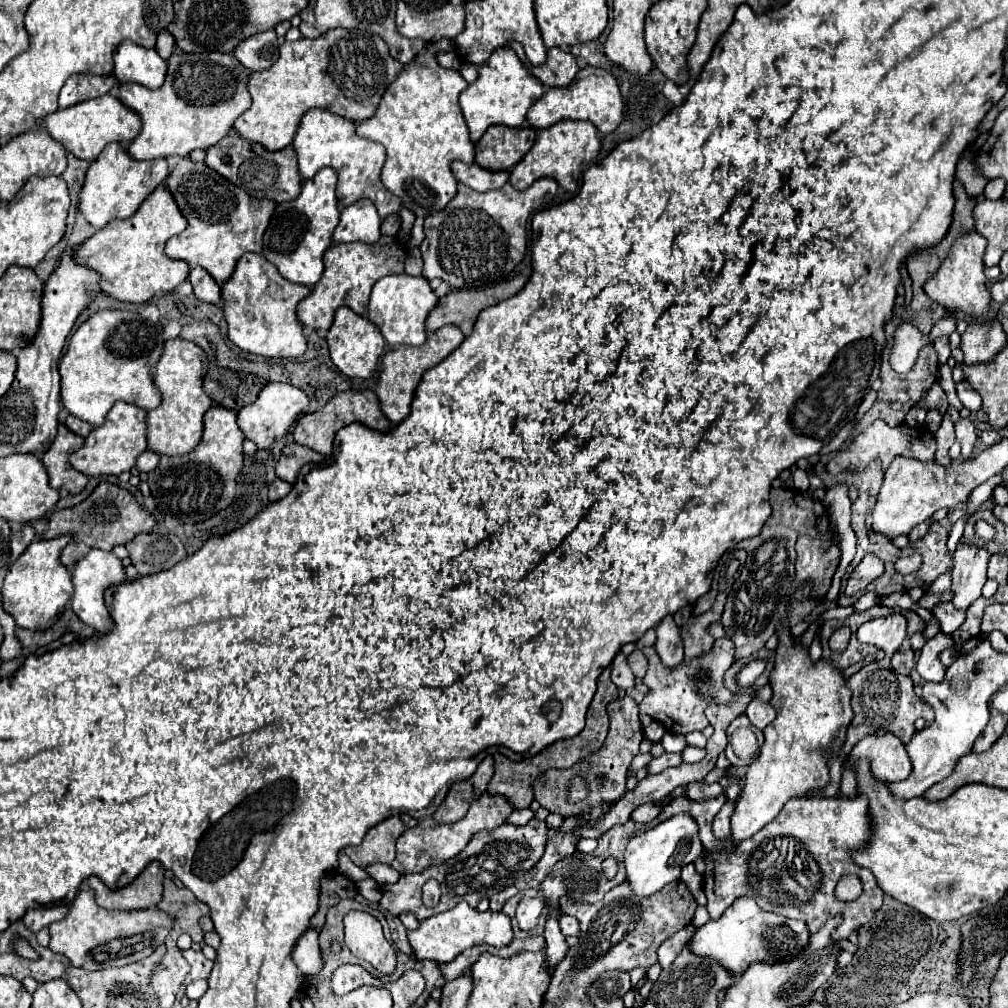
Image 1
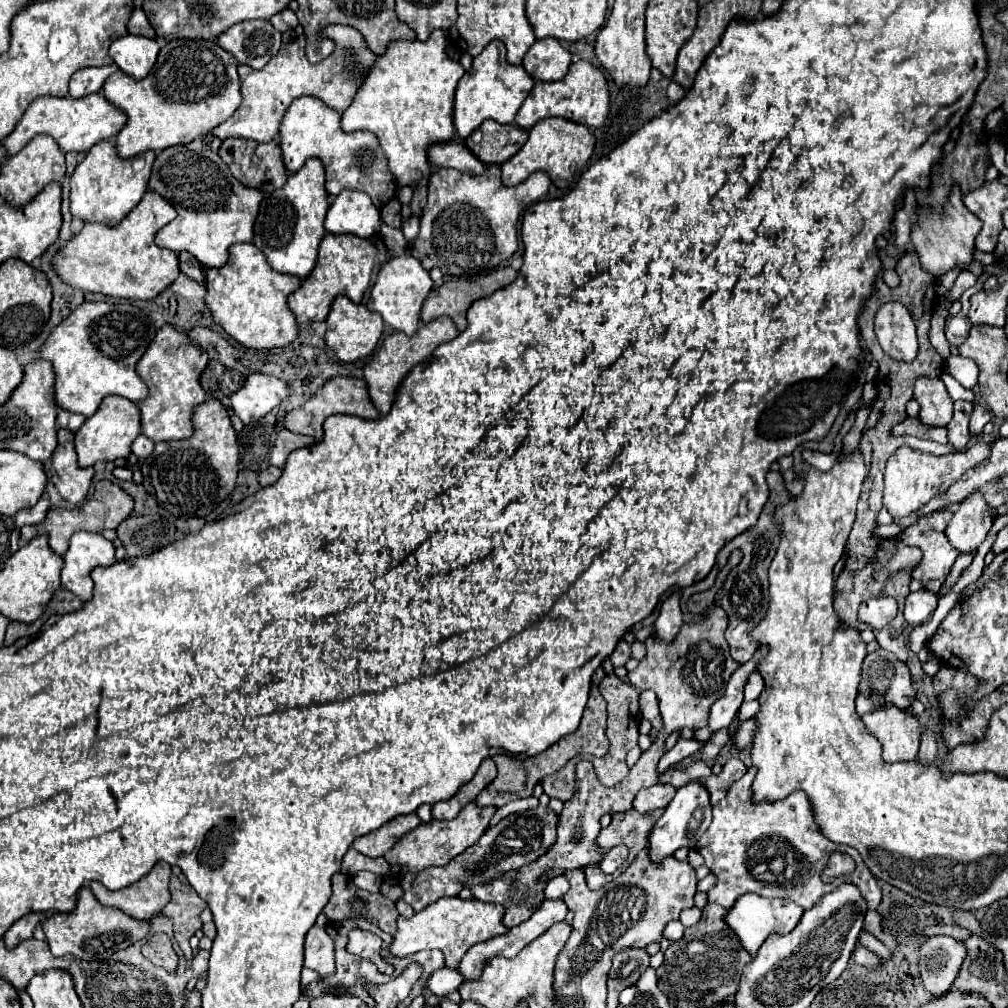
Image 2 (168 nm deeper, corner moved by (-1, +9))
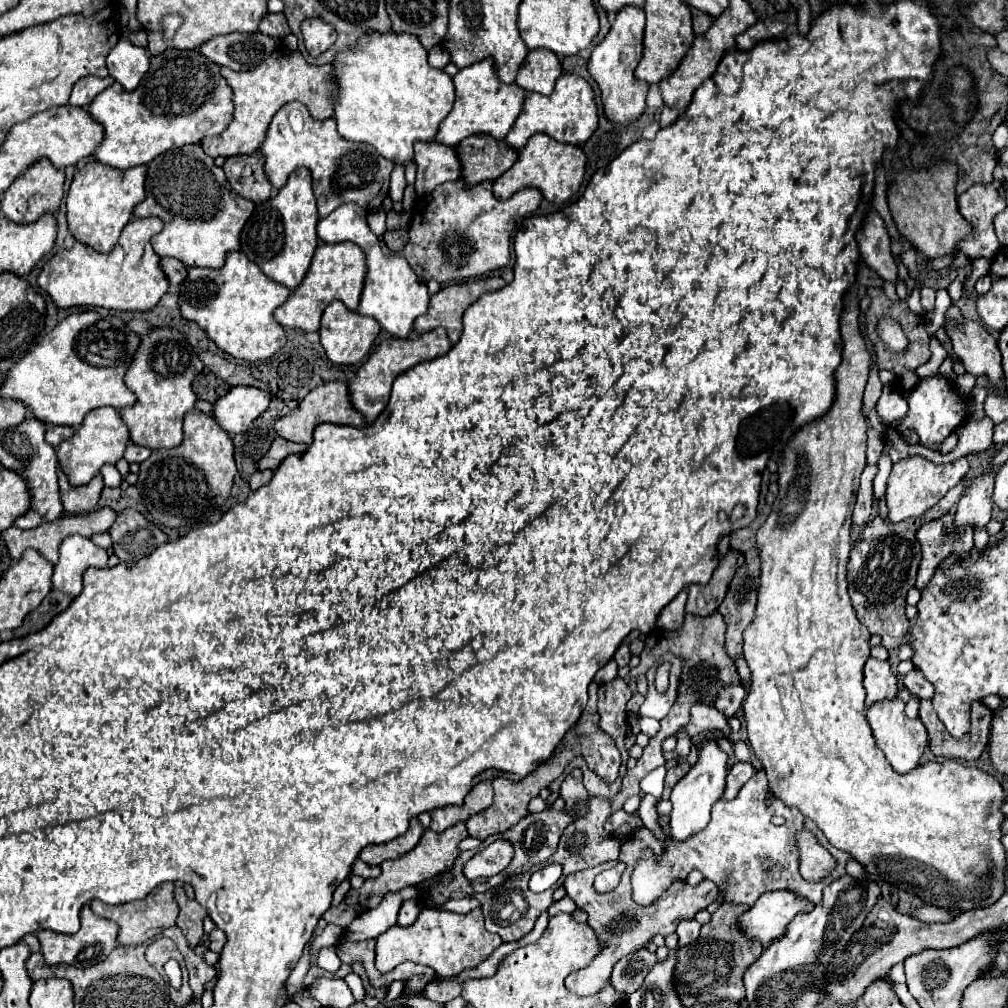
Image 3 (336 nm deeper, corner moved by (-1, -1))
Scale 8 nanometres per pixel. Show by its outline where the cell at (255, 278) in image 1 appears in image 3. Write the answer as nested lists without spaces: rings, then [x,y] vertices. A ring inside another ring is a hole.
[[[227,252],[221,268],[187,268],[187,278],[179,286],[179,296],[181,316],[199,324],[219,350],[237,360],[267,360],[285,346],[285,330],[273,320],[273,310],[287,300],[289,290],[271,282],[243,252]]]

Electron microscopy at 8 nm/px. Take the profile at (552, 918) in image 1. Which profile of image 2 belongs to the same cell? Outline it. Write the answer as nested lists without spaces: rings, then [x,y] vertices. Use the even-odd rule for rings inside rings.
[[[555,876],[547,882],[543,896],[545,896],[545,900],[559,900],[567,892],[567,888],[569,888],[569,882],[563,876]]]

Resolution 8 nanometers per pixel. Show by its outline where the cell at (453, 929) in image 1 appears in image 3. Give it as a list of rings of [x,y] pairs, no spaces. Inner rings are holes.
[[[423,908],[415,924],[407,928],[395,924],[387,932],[377,936],[375,966],[381,974],[387,974],[401,962],[411,960],[415,964],[433,968],[439,976],[457,976],[463,970],[471,970],[479,966],[497,946],[501,946],[501,938],[485,930],[483,914],[479,908],[469,914]],[[441,972],[453,972],[453,974],[441,974]]]

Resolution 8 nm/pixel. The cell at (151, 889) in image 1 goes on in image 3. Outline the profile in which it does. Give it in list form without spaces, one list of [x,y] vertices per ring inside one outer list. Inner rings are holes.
[[[171,882],[161,884],[143,900],[135,900],[135,902],[127,902],[127,904],[119,904],[119,906],[109,906],[99,900],[93,900],[91,910],[101,918],[107,918],[107,920],[113,920],[119,924],[119,936],[117,936],[119,946],[139,946],[147,940],[159,936],[163,930],[175,926],[175,920],[179,916],[179,906],[173,898],[173,884]]]

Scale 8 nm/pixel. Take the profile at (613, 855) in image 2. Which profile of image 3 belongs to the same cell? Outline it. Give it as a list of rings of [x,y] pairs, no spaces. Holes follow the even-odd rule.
[[[645,826],[637,828],[633,832],[633,836],[621,844],[621,854],[619,854],[617,861],[606,862],[593,868],[587,868],[587,870],[581,870],[581,872],[573,872],[565,880],[567,894],[573,898],[577,908],[581,908],[581,910],[585,910],[589,914],[587,922],[591,924],[591,928],[595,928],[599,940],[605,946],[591,964],[583,968],[583,970],[571,972],[565,978],[565,988],[571,990],[573,994],[589,996],[589,994],[599,992],[609,982],[611,970],[613,970],[617,960],[621,960],[629,952],[635,952],[635,950],[643,948],[655,934],[667,936],[667,934],[675,932],[679,922],[693,920],[697,912],[705,910],[709,904],[719,900],[719,886],[715,882],[711,882],[711,880],[703,880],[699,886],[689,886],[687,882],[675,882],[655,904],[651,904],[651,906],[637,906],[631,900],[631,868],[635,868],[635,858],[639,858],[639,852],[643,848],[651,848],[657,856],[663,852],[663,842],[651,830],[647,830]],[[618,861],[625,863],[625,866],[627,866],[623,876],[621,876],[619,886],[615,890],[607,892],[607,894],[595,892],[593,885],[595,877],[605,869],[615,866]]]

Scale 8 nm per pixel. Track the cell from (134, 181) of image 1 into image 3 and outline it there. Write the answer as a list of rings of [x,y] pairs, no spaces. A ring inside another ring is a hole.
[[[89,160],[73,178],[67,194],[67,224],[77,242],[91,246],[97,252],[111,252],[125,224],[133,216],[135,204],[145,196],[145,166],[131,170],[115,170],[107,164],[95,164]]]

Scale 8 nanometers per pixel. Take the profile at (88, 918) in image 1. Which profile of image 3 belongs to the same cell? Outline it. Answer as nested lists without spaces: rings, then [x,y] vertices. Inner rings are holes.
[[[83,906],[83,910],[81,910],[81,930],[77,934],[59,934],[59,932],[51,932],[51,930],[39,930],[37,938],[39,938],[39,944],[41,944],[41,954],[43,954],[47,964],[65,962],[65,964],[71,964],[71,966],[89,968],[91,964],[103,962],[111,954],[111,950],[117,946],[117,932],[119,932],[119,926],[115,922],[95,916],[89,906]]]

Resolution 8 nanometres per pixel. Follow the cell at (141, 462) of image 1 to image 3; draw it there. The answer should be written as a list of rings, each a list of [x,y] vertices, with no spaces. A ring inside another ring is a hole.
[[[129,444],[129,446],[127,446],[127,450],[125,450],[125,454],[123,454],[123,458],[125,458],[129,464],[131,464],[131,462],[141,464],[143,460],[147,460],[147,458],[149,458],[149,454],[151,454],[151,450],[149,450],[149,448]]]

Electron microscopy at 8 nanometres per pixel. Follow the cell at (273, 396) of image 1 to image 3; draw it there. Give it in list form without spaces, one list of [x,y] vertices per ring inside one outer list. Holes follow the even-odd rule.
[[[231,386],[227,396],[213,402],[215,422],[229,434],[245,432],[247,426],[269,406],[271,396],[251,386]]]

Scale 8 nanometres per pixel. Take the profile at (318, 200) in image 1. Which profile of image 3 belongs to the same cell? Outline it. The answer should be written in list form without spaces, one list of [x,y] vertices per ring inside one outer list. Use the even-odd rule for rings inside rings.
[[[299,168],[289,174],[287,184],[275,196],[255,206],[251,218],[247,220],[239,236],[241,252],[249,260],[253,260],[265,276],[287,286],[289,290],[295,290],[305,278],[319,242],[315,232],[317,222],[319,216],[311,188],[311,174],[307,172],[307,168]]]

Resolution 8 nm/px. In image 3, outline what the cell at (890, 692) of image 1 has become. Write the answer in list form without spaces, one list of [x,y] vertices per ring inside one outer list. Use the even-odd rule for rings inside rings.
[[[869,658],[863,668],[863,686],[867,690],[865,706],[897,696],[897,678],[889,668],[889,662]]]

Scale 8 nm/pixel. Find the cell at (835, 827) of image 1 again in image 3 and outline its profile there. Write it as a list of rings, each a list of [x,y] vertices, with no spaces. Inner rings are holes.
[[[757,772],[737,794],[737,798],[725,802],[717,800],[711,808],[711,820],[705,830],[689,836],[687,840],[679,842],[671,836],[669,830],[669,816],[659,816],[659,826],[665,832],[667,842],[667,858],[665,864],[671,874],[671,882],[687,880],[687,874],[691,870],[699,870],[705,878],[713,880],[721,888],[723,900],[735,900],[737,904],[753,906],[755,900],[769,892],[769,890],[793,890],[817,904],[821,900],[823,888],[835,880],[835,876],[841,876],[845,872],[845,864],[851,858],[849,854],[837,850],[827,842],[823,832],[815,826],[813,820],[805,818],[797,808],[789,808],[781,804],[773,792],[767,786],[765,772]],[[773,816],[783,816],[785,822],[781,826],[775,826],[771,822]],[[809,830],[817,836],[819,844],[831,852],[831,856],[837,860],[837,866],[827,874],[821,882],[807,882],[799,874],[799,852],[795,846],[795,832]]]

